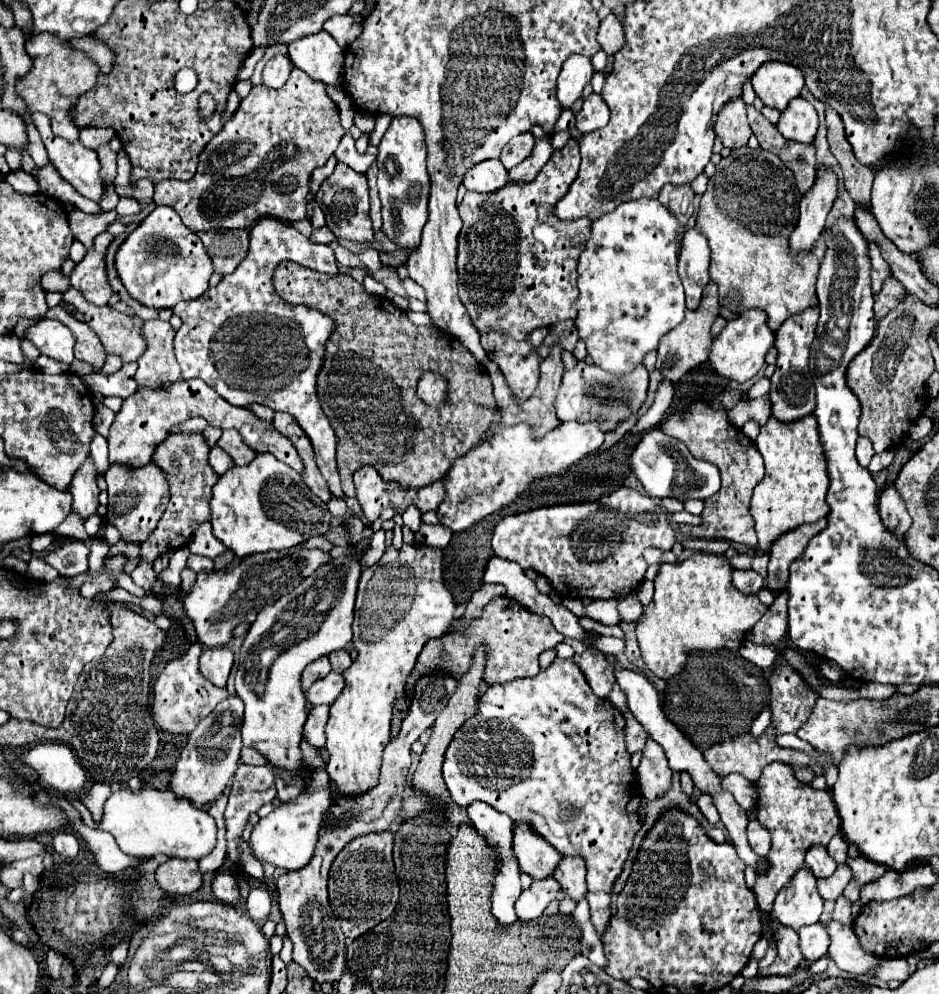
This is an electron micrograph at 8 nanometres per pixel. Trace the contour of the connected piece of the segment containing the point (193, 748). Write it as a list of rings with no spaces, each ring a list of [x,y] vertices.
[[[231,695],[217,705],[217,709],[205,717],[197,729],[189,733],[189,741],[181,751],[177,765],[171,771],[169,791],[175,793],[177,799],[187,799],[197,809],[203,809],[211,801],[223,795],[229,779],[235,775],[239,767],[239,751],[241,751],[241,699]]]

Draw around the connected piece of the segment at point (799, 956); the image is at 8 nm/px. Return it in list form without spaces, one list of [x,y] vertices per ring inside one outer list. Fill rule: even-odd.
[[[781,925],[777,937],[777,959],[765,971],[757,971],[757,977],[771,977],[771,975],[795,975],[795,971],[805,963],[805,957],[799,949],[799,935],[793,929],[785,929]]]

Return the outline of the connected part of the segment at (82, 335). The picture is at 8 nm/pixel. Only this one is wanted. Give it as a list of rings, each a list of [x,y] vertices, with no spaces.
[[[59,305],[53,307],[53,309],[49,309],[43,317],[45,319],[57,319],[63,325],[67,325],[73,331],[75,339],[77,339],[77,343],[75,343],[75,357],[81,359],[81,361],[85,361],[85,363],[89,363],[95,373],[99,373],[103,369],[105,349],[101,345],[99,337],[89,329],[89,325],[85,325],[83,321],[77,321],[71,313],[67,313]]]

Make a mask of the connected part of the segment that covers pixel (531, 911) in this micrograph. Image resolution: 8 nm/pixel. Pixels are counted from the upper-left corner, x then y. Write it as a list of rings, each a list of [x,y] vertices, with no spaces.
[[[547,877],[545,881],[533,881],[531,887],[523,891],[515,903],[517,917],[525,923],[533,921],[541,917],[541,913],[553,899],[559,899],[559,885],[553,877]]]

